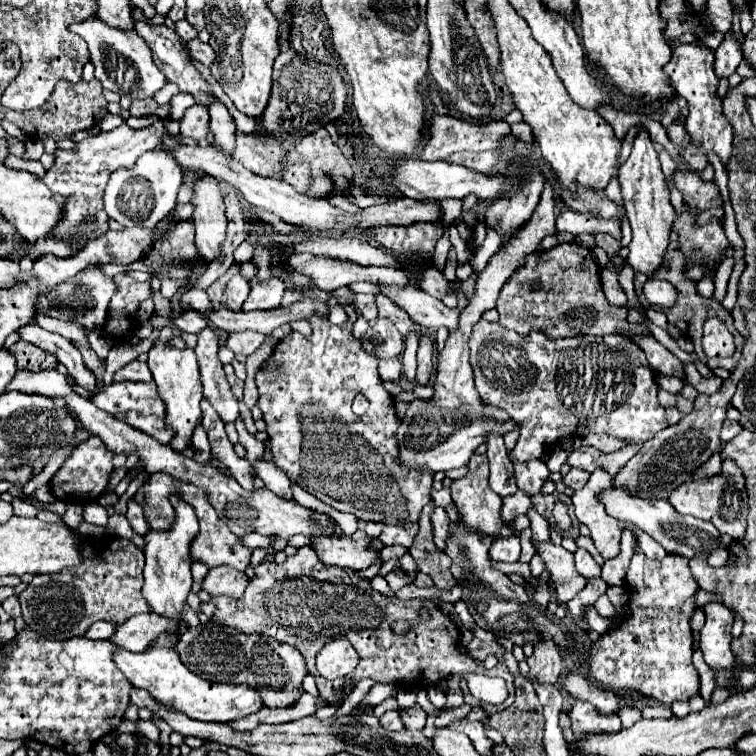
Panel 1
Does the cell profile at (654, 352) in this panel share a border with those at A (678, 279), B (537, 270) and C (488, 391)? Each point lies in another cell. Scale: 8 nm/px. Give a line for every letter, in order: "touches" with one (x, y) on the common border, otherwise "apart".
A: apart
B: touches (636, 334)
C: touches (641, 351)

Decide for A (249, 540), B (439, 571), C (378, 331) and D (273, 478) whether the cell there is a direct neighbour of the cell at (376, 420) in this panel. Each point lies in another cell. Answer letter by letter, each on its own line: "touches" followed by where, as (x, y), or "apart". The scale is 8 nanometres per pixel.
A: apart
B: touches (421, 511)
C: touches (367, 350)
D: touches (282, 470)

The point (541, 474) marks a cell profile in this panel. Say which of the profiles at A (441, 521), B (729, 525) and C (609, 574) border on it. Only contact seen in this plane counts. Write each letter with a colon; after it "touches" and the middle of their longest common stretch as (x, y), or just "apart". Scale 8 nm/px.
A: apart
B: apart
C: apart

